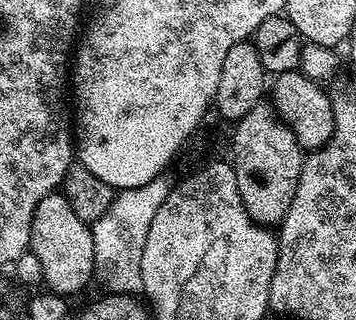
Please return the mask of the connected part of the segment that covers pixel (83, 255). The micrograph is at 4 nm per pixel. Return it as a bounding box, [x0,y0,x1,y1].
[30,193,95,297]

